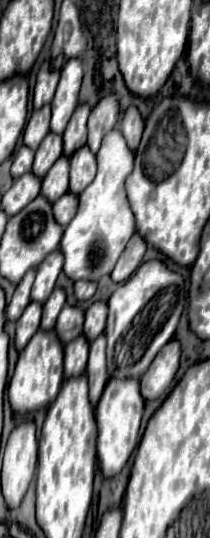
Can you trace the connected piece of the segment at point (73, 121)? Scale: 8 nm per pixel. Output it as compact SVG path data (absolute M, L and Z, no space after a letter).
M80 104L70 118L70 124L64 132L64 156L70 158L78 148L86 146L86 122L90 116L90 106Z

